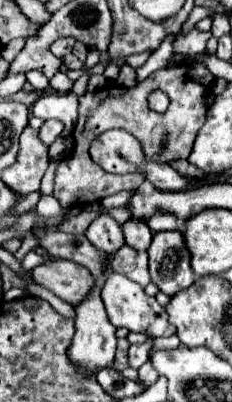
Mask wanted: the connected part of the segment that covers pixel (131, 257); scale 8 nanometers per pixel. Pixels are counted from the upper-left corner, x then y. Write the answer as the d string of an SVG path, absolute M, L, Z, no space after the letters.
M129 245L121 247L121 251L117 251L117 255L113 255L111 267L113 267L113 271L129 277L131 281L139 283L141 287L147 287L151 281L149 271L147 271L147 253L137 251Z

